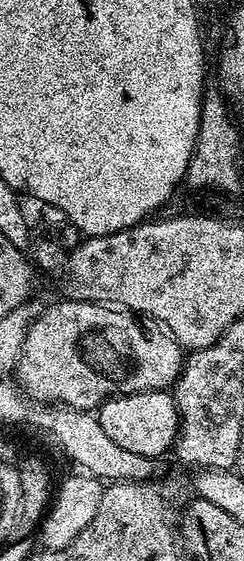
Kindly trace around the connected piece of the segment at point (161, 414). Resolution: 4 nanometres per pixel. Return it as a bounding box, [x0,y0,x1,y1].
[98,390,180,458]

